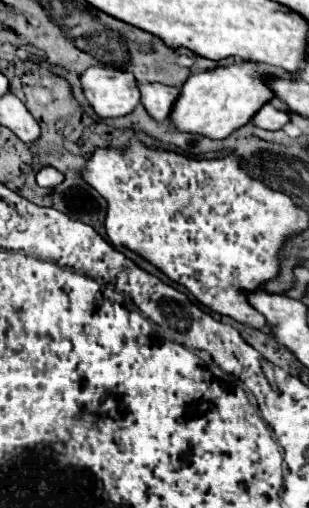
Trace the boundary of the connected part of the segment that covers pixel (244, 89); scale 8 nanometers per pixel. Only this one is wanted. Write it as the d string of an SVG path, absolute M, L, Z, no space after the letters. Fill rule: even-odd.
M252 62L218 66L214 70L196 72L182 84L180 96L172 104L166 122L178 132L202 134L210 140L224 140L234 130L244 126L254 116L254 112L258 112L262 104L266 104L274 96L270 88L266 88L264 84L266 76L268 72L260 70Z

